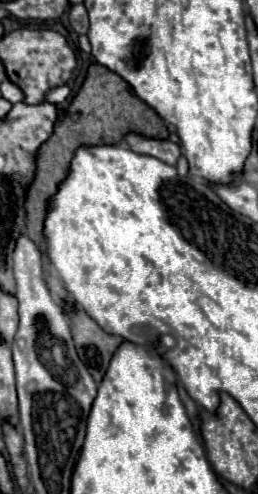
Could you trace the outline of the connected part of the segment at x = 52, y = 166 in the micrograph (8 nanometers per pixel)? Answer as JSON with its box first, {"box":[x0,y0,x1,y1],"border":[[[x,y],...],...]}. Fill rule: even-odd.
{"box":[24,64,168,242],"border":[[[90,64],[82,88],[72,98],[70,106],[60,114],[52,136],[36,152],[36,174],[24,198],[26,210],[26,234],[34,242],[42,242],[42,222],[48,198],[58,188],[58,182],[66,176],[70,158],[78,146],[98,146],[98,144],[118,144],[126,132],[138,132],[152,138],[168,138],[168,128],[164,120],[136,96],[132,86],[122,80],[118,74],[108,70],[102,64]]]}

